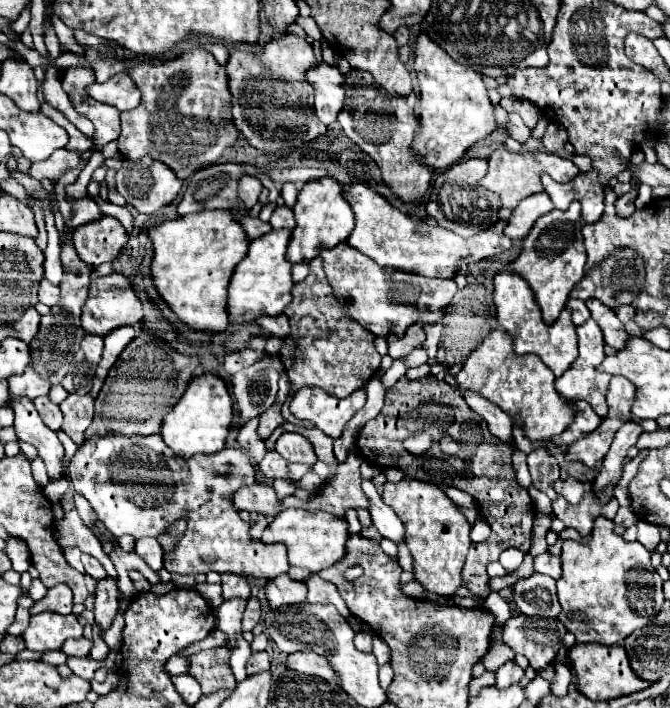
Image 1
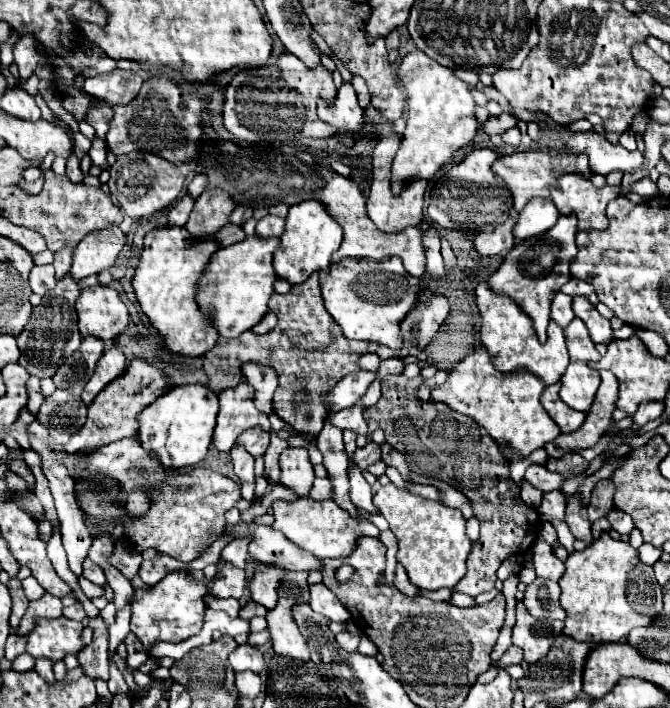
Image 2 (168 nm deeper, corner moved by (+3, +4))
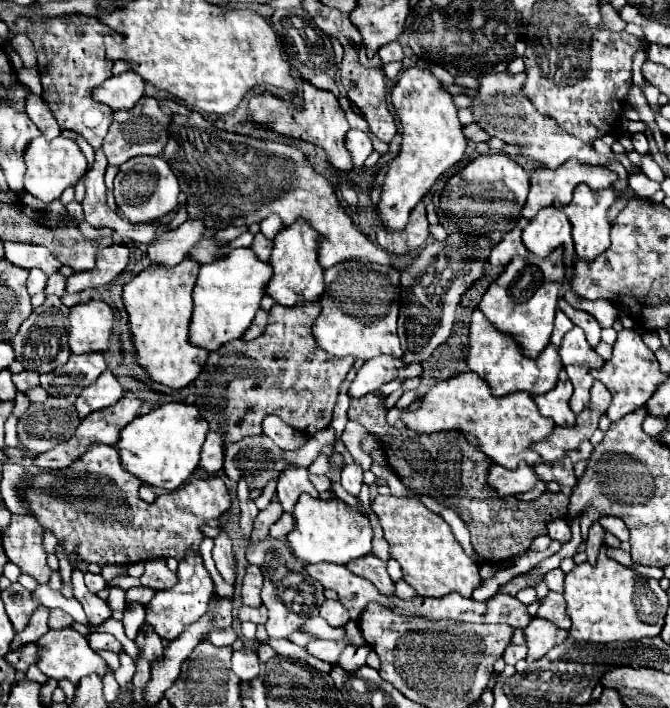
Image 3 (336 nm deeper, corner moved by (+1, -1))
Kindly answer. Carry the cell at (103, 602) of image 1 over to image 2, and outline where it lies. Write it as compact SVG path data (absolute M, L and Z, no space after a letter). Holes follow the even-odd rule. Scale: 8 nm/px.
M92 618L88 620L88 624L94 630L94 638L86 646L86 650L78 654L80 668L92 680L108 682L108 628L102 618Z

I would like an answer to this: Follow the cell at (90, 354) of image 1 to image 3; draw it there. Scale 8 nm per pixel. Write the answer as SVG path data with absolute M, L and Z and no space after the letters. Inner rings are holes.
M88 353L88 355L72 355L70 361L56 369L54 373L74 373L74 375L82 375L88 381L94 381L102 371L106 369L106 361L102 353Z

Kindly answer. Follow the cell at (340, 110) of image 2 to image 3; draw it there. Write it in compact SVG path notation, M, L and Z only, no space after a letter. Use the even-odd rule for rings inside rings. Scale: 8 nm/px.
M350 129L346 133L346 147L352 153L354 167L362 167L366 157L372 153L372 141L362 129Z

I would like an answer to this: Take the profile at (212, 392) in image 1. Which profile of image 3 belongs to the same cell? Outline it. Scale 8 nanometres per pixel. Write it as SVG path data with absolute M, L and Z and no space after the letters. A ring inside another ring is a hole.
M178 401L164 403L162 407L136 417L122 429L118 441L120 461L140 481L172 491L178 489L182 483L186 483L192 471L198 467L200 447L206 435L208 435L208 421L204 421L196 405Z

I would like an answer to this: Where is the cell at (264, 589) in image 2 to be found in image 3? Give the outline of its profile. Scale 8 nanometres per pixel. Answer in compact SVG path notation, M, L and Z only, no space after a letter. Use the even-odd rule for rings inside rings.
M248 565L246 577L244 577L244 583L242 583L242 601L244 601L244 605L248 605L248 607L260 607L262 605L262 599L260 599L262 585L264 585L264 577L262 577L260 567Z

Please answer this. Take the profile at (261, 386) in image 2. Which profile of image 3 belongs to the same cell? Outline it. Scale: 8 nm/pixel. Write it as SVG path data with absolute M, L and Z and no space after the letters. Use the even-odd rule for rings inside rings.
M266 415L262 423L262 433L268 435L280 449L284 451L294 451L300 445L304 445L302 437L296 435L294 429L290 429L284 421L280 421L276 415Z

